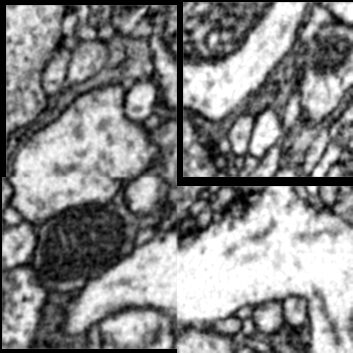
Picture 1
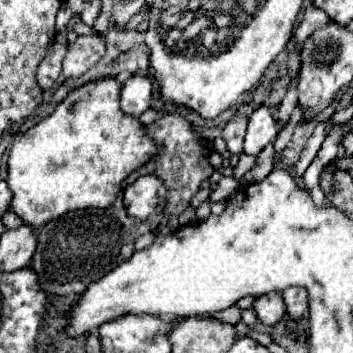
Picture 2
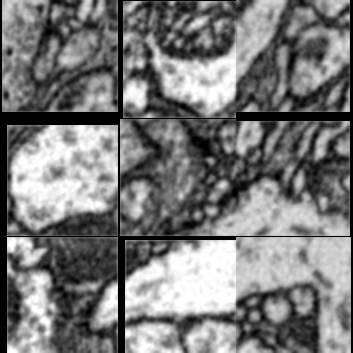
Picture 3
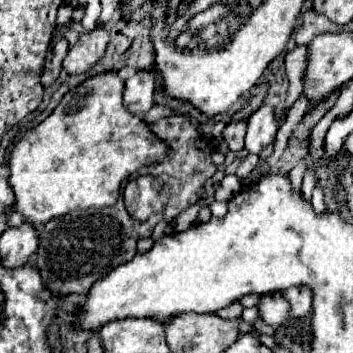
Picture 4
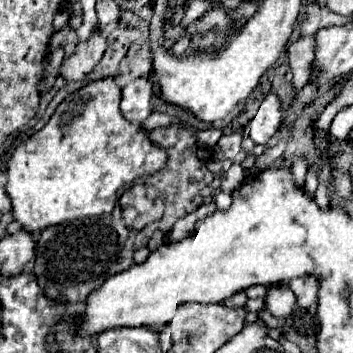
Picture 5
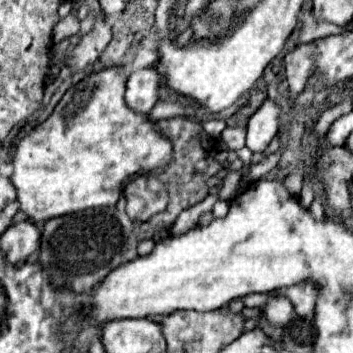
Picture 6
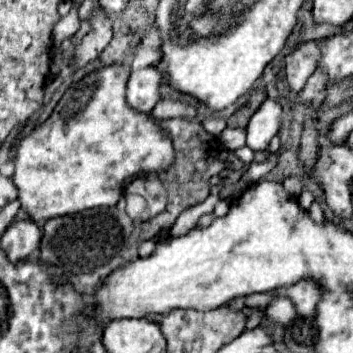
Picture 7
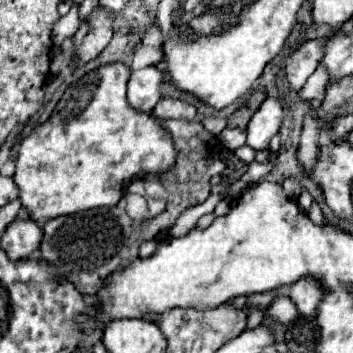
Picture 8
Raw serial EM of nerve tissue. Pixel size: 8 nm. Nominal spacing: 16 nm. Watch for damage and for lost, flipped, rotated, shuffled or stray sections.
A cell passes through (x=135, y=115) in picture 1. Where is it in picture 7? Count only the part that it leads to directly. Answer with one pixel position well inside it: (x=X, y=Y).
(x=144, y=86)

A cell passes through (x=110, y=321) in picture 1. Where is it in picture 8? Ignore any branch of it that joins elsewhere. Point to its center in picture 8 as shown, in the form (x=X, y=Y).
(x=133, y=341)

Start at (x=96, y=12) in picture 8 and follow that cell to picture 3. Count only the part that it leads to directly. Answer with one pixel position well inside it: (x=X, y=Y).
(x=81, y=46)

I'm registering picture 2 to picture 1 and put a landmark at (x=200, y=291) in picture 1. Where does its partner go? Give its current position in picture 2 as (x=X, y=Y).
(x=200, y=282)

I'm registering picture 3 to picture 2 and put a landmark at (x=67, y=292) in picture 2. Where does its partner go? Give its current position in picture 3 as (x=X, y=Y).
(x=81, y=292)

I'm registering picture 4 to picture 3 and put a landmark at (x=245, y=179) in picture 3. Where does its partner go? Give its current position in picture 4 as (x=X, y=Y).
(x=256, y=175)

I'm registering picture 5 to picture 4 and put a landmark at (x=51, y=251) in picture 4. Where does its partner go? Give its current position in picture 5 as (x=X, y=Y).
(x=47, y=260)

